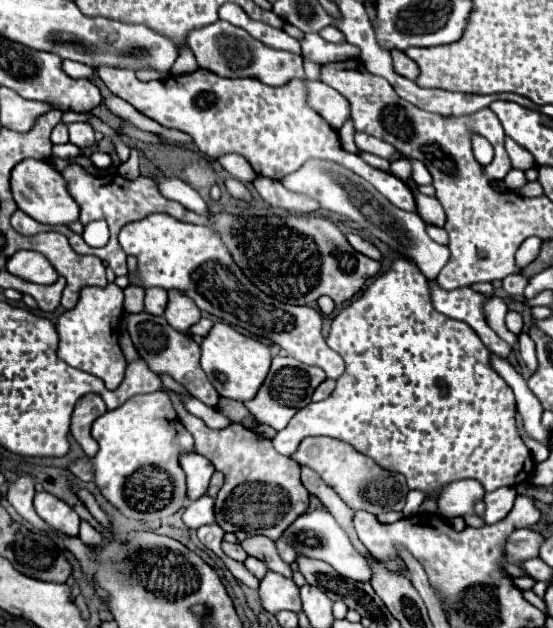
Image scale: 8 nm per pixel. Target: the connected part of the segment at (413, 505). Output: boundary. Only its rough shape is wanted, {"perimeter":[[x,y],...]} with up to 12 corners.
{"perimeter":[[409,491],[402,510],[404,517],[417,515],[423,499],[421,491]]}

